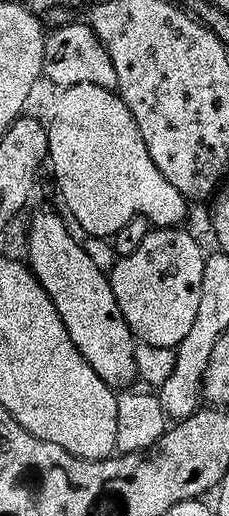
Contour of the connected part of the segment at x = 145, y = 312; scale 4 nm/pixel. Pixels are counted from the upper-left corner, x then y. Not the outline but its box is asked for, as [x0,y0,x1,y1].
[112,226,207,350]

